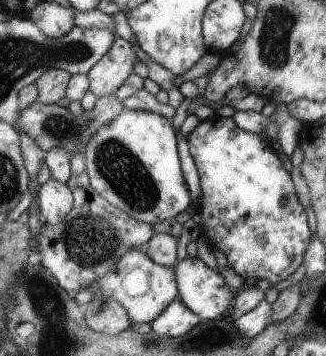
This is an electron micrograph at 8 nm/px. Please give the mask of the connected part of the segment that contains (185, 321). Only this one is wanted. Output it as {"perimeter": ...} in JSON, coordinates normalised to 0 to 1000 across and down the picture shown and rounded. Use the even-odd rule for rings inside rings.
{"perimeter":[[[546,837],[512,857],[497,882],[469,896],[457,913],[479,941],[540,947],[571,938],[617,896]]]}

